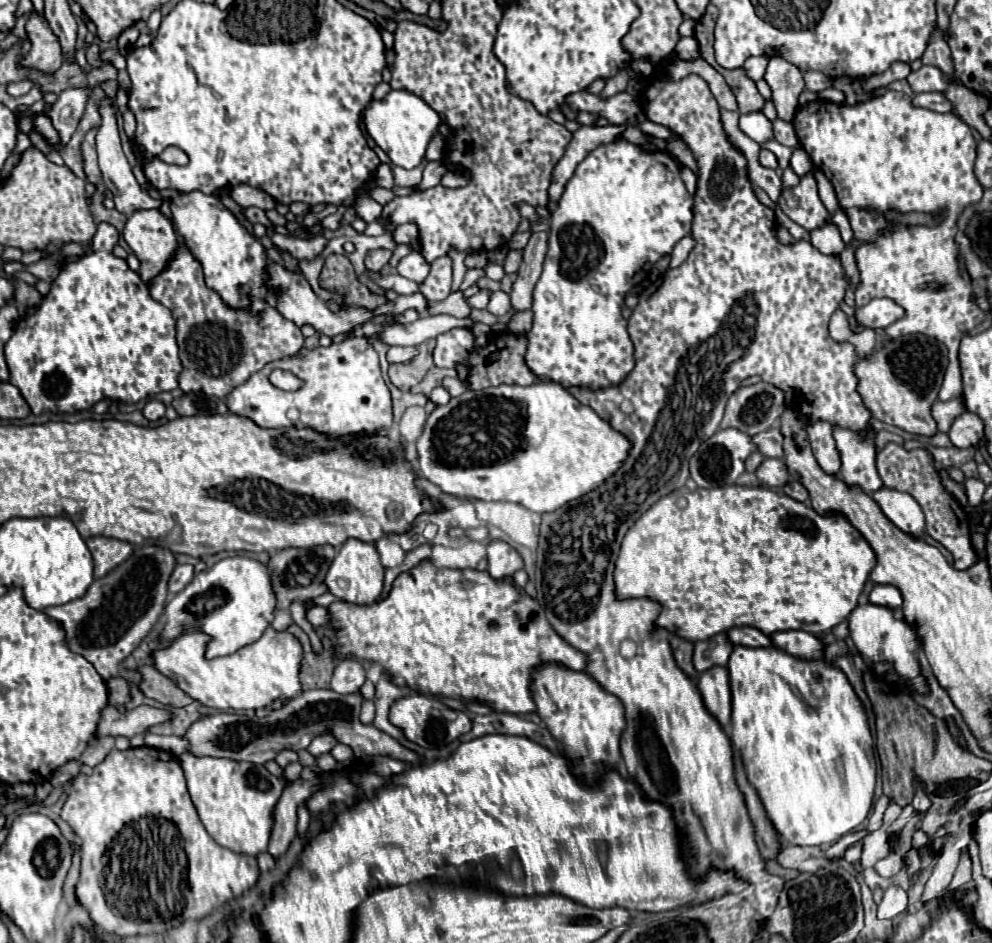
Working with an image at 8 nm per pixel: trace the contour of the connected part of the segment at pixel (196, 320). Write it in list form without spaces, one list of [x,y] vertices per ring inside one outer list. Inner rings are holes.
[[[180,240],[166,270],[148,284],[150,296],[172,312],[176,322],[178,356],[182,362],[182,374],[178,374],[178,386],[184,392],[204,392],[210,396],[226,398],[236,386],[246,382],[268,362],[296,354],[304,346],[304,336],[294,322],[282,318],[274,306],[260,298],[250,298],[246,310],[234,310],[222,302],[222,298],[210,290],[204,282],[200,262],[186,250]]]

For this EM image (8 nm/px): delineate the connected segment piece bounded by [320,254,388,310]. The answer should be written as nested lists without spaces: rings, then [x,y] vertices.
[[[328,256],[324,268],[320,272],[320,286],[336,292],[344,298],[348,306],[362,306],[366,310],[376,310],[378,306],[386,304],[386,296],[372,294],[366,286],[362,286],[354,274],[354,268],[346,256]]]

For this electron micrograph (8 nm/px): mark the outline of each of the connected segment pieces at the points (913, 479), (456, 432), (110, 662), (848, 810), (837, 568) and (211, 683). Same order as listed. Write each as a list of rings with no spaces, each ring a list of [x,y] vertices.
[[[888,444],[876,454],[876,468],[886,486],[910,494],[920,504],[926,516],[926,532],[954,556],[954,566],[958,570],[970,568],[976,562],[976,552],[970,538],[968,516],[966,510],[956,502],[956,498],[942,486],[938,470],[934,468],[932,454],[926,450],[906,450],[904,446]]]
[[[538,380],[532,386],[500,384],[478,392],[466,390],[464,394],[450,398],[448,404],[436,406],[416,440],[416,450],[420,474],[442,492],[460,500],[516,502],[528,510],[544,514],[598,488],[622,466],[630,442],[590,410],[590,406],[580,404],[558,382]]]
[[[138,546],[134,554],[104,578],[92,582],[90,590],[68,604],[50,606],[44,612],[66,630],[66,642],[82,654],[108,682],[118,674],[120,662],[142,642],[160,618],[168,598],[168,578],[176,566],[174,554],[162,546]]]
[[[734,646],[730,660],[728,660],[728,672],[730,672],[730,690],[732,690],[732,744],[740,750],[742,762],[748,774],[750,784],[758,790],[760,800],[766,808],[766,814],[770,822],[774,824],[776,832],[788,842],[796,846],[820,846],[820,844],[832,844],[840,836],[856,830],[868,816],[872,808],[872,796],[874,796],[874,784],[876,784],[876,762],[868,756],[866,746],[874,746],[872,734],[868,728],[868,718],[864,712],[864,706],[860,698],[856,696],[854,688],[850,686],[846,674],[834,666],[828,660],[804,660],[790,656],[774,646],[768,648],[746,648],[746,646]]]
[[[732,484],[732,486],[718,486],[712,490],[696,488],[690,492],[670,492],[668,496],[660,498],[654,506],[650,506],[622,540],[622,548],[620,548],[620,554],[616,560],[616,570],[614,570],[614,582],[616,582],[616,596],[620,600],[648,596],[648,598],[660,602],[662,612],[660,612],[656,624],[660,628],[666,628],[668,632],[676,632],[678,636],[682,636],[690,642],[698,642],[698,640],[706,640],[714,634],[726,632],[734,626],[752,626],[752,628],[762,630],[764,634],[772,634],[772,632],[780,632],[780,630],[804,630],[804,632],[812,632],[812,634],[828,632],[836,624],[844,622],[848,618],[848,614],[856,608],[858,596],[864,590],[866,578],[874,566],[876,566],[874,550],[866,542],[866,538],[848,522],[846,516],[836,514],[836,512],[818,514],[806,502],[798,502],[786,494],[782,496],[764,486],[750,488],[750,486]]]
[[[268,626],[258,642],[214,660],[206,660],[204,656],[206,642],[210,642],[210,636],[202,634],[202,630],[182,630],[174,642],[152,652],[154,668],[172,678],[194,700],[218,710],[246,710],[262,706],[280,708],[284,700],[296,698],[302,692],[298,680],[302,648],[290,632],[278,632]]]

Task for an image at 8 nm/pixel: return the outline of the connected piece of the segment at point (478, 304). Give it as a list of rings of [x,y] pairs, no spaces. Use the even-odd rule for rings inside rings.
[[[480,290],[478,294],[466,298],[466,302],[468,302],[470,308],[486,308],[486,304],[488,304],[488,296],[490,296],[488,290]]]

